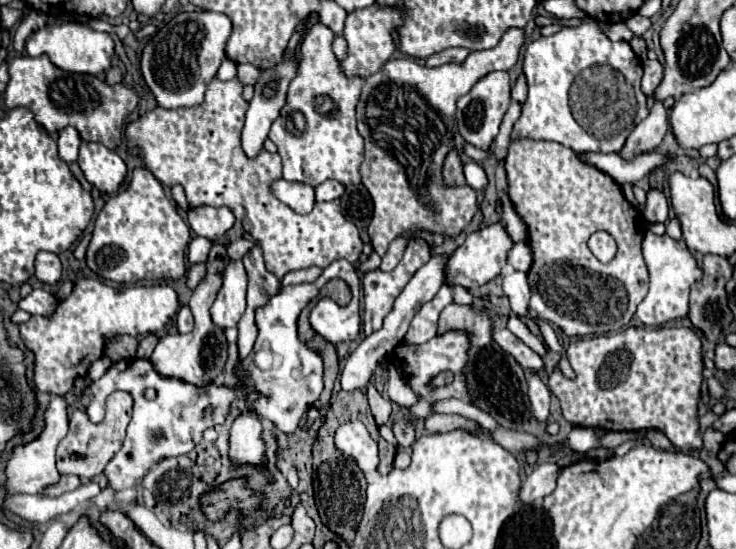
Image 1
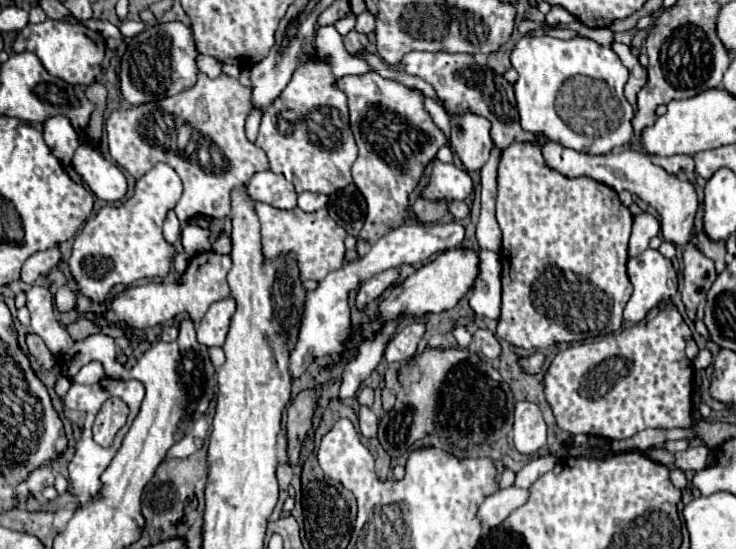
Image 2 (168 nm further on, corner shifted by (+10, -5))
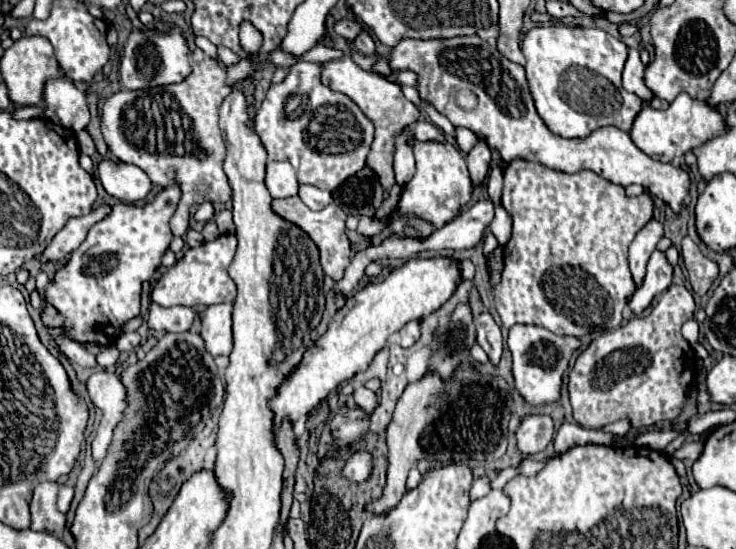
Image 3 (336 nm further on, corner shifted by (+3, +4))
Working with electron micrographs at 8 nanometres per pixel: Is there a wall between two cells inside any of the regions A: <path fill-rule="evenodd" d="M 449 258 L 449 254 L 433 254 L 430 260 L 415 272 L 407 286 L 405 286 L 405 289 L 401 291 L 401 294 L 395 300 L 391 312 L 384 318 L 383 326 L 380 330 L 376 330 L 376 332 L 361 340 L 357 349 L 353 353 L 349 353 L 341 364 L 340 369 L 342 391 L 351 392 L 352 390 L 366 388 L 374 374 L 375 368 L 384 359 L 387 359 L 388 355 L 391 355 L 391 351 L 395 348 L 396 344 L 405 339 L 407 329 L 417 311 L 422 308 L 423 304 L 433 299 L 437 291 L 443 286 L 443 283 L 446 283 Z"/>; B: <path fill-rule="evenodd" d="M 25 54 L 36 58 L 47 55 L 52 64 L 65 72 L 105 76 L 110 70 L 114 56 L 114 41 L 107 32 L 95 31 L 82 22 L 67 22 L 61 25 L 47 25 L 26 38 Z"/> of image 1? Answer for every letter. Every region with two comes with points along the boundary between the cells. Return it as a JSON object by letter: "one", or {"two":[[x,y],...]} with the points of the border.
{"A":"one","B":"one"}

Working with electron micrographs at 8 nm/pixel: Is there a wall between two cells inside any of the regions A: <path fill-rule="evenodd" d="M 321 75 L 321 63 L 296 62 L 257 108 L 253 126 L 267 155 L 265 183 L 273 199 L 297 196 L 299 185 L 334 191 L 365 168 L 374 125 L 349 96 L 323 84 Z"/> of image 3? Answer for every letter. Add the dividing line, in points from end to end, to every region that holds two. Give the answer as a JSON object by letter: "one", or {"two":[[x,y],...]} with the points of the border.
{"A":{"two":[[267,161],[287,161],[295,170],[299,184]]}}

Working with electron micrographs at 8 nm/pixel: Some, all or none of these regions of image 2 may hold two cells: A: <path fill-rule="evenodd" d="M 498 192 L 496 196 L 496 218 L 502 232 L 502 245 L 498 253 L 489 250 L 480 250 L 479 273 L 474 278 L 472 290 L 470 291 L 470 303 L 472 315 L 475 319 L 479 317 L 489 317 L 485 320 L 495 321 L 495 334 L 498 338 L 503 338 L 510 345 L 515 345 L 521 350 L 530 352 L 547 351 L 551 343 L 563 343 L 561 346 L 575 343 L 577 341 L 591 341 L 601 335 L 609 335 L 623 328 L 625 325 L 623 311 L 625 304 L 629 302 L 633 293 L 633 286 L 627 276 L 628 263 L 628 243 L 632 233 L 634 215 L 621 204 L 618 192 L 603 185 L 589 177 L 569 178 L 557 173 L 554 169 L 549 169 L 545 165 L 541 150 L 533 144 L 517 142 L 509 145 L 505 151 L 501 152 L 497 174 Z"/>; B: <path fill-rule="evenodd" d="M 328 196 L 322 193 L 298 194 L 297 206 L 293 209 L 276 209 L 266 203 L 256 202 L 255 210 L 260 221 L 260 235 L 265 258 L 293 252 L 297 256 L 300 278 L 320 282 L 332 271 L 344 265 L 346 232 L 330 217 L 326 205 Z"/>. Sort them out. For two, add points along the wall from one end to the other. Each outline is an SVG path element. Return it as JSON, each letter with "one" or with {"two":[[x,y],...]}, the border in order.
{"A":{"two":[[498,253],[501,265],[501,301],[500,312],[497,315],[496,321]]},"B":{"two":[[297,207],[306,212],[312,212],[321,207],[325,208]]}}

